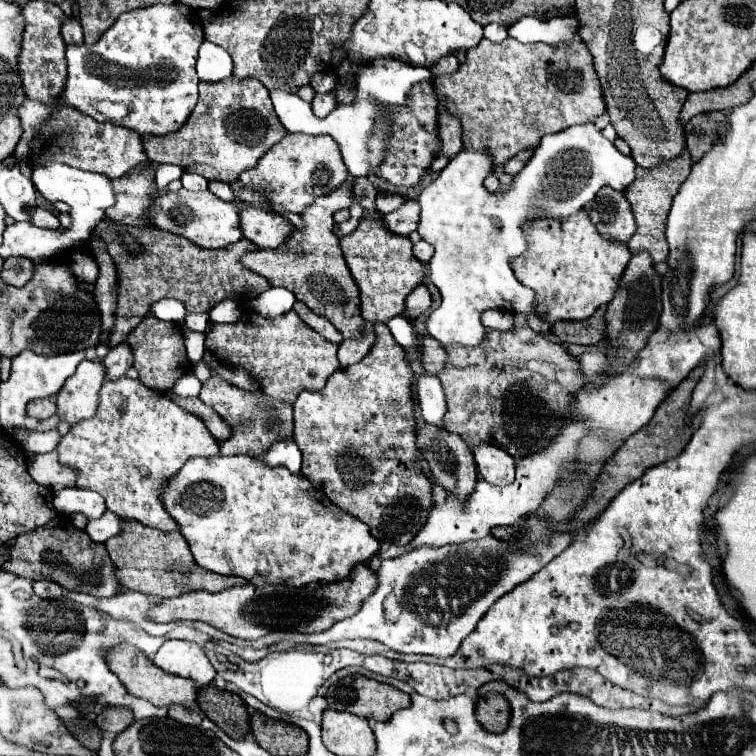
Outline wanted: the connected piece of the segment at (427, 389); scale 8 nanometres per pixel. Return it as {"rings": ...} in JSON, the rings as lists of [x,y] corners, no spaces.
{"rings":[[[424,374],[418,378],[416,390],[418,390],[418,404],[424,420],[436,428],[442,428],[444,414],[446,414],[446,396],[442,390],[442,382],[436,376]]]}

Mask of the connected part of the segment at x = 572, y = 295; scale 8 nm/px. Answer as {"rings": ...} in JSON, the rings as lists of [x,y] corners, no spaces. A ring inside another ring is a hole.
{"rings":[[[580,210],[578,214],[570,216],[568,220],[532,220],[524,226],[524,234],[528,238],[528,250],[520,260],[512,262],[512,268],[516,272],[516,278],[532,288],[540,300],[538,312],[546,314],[550,322],[558,320],[586,320],[590,318],[600,306],[608,304],[618,288],[620,276],[630,260],[630,250],[626,244],[610,242],[608,238],[602,238],[600,232],[596,232],[596,226],[590,222],[590,216],[586,210]]]}

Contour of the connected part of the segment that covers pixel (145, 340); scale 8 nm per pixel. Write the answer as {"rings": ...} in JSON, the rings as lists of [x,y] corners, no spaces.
{"rings":[[[152,312],[126,336],[124,340],[134,354],[134,368],[138,370],[138,380],[146,384],[152,390],[158,392],[170,392],[176,380],[188,370],[192,370],[192,362],[186,356],[184,338],[182,338],[182,326],[174,322],[162,322]]]}

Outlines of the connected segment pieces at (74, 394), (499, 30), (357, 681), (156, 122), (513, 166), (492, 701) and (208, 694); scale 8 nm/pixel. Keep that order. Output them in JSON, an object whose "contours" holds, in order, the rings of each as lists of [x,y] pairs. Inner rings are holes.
{"contours":[[[[84,358],[78,364],[74,376],[66,380],[56,396],[58,418],[74,426],[80,420],[92,418],[98,406],[98,392],[106,380],[106,370],[102,360]]],[[[500,24],[484,26],[484,38],[488,38],[490,42],[502,42],[506,36],[508,36],[506,26],[500,26]]],[[[346,676],[334,684],[330,684],[328,692],[326,692],[326,702],[330,710],[340,710],[340,712],[350,712],[362,718],[374,718],[380,722],[386,722],[396,710],[408,708],[410,706],[410,696],[406,692],[400,692],[388,684],[376,682],[372,678],[366,676]]],[[[174,2],[172,6],[148,6],[138,8],[132,12],[122,14],[116,24],[102,34],[102,38],[88,46],[88,44],[68,44],[66,46],[66,60],[68,60],[68,82],[64,94],[60,98],[62,104],[74,106],[76,110],[92,116],[98,122],[106,118],[96,110],[100,100],[122,102],[128,106],[130,114],[118,120],[120,126],[136,130],[140,136],[168,136],[182,128],[186,118],[196,106],[198,100],[198,76],[196,76],[196,58],[198,48],[204,40],[202,22],[196,10]]],[[[524,150],[524,152],[520,152],[518,156],[510,158],[510,160],[504,164],[504,168],[502,168],[502,170],[504,170],[506,174],[510,174],[510,176],[512,176],[512,174],[518,174],[518,172],[520,172],[520,168],[530,160],[530,154],[532,154],[532,150]]],[[[486,694],[476,702],[476,720],[488,732],[502,732],[510,720],[510,704],[502,694]]],[[[208,684],[198,692],[198,706],[230,738],[244,740],[244,736],[250,732],[250,714],[238,694],[224,692],[214,684]]]]}

